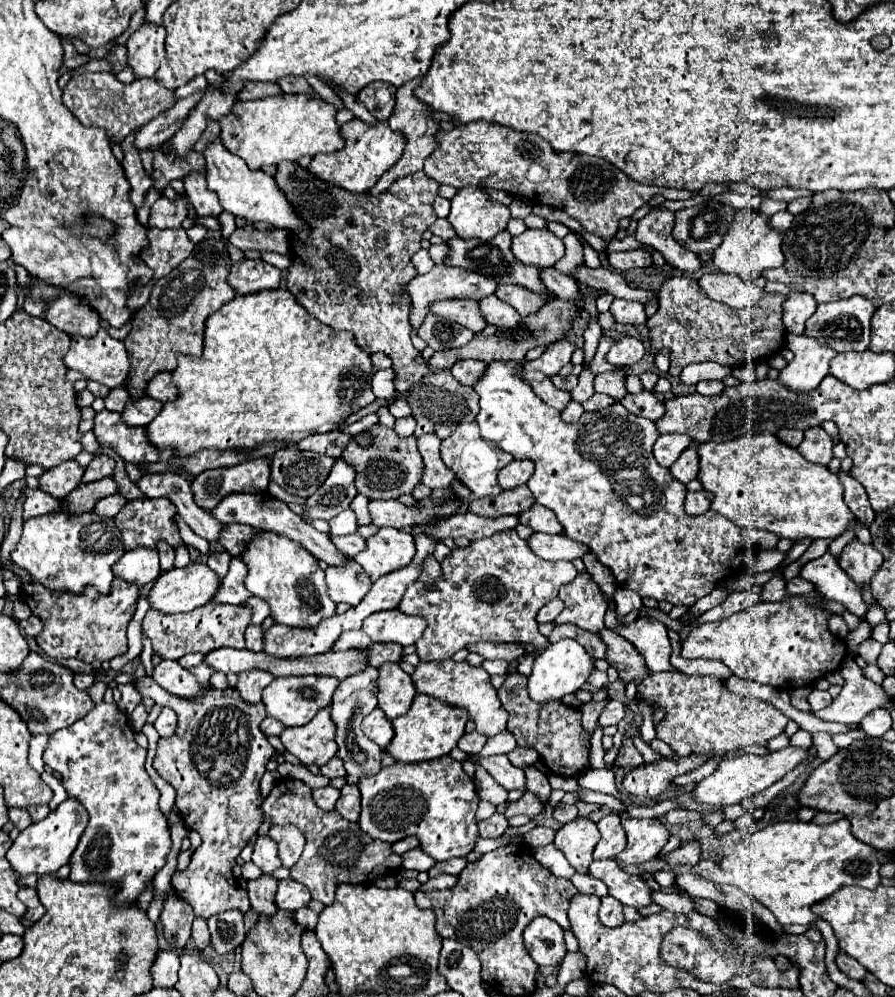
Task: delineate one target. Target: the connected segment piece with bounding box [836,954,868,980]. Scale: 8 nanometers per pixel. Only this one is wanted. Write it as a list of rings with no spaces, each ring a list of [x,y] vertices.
[[[838,954],[836,956],[836,964],[838,964],[838,968],[848,976],[848,978],[852,978],[852,980],[862,980],[868,972],[864,970],[864,966],[860,966],[858,962],[854,962],[852,958],[846,958],[844,954]]]

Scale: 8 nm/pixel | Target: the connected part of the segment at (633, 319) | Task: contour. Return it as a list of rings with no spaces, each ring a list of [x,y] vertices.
[[[614,298],[612,306],[610,306],[610,314],[614,316],[616,322],[632,324],[632,326],[640,326],[648,320],[642,304],[630,302],[630,300],[620,300],[620,298]]]

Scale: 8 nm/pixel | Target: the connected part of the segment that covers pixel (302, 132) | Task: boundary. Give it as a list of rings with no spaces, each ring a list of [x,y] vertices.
[[[282,94],[278,98],[262,98],[252,102],[240,100],[236,108],[218,122],[222,126],[222,144],[240,156],[250,170],[260,170],[266,164],[276,166],[284,160],[296,162],[306,154],[330,154],[344,146],[338,134],[336,108],[326,104],[318,94],[314,94],[314,98],[304,94]]]

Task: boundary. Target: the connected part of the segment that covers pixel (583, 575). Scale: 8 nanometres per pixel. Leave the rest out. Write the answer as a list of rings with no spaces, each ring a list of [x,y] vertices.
[[[578,572],[572,582],[564,584],[560,588],[560,600],[566,604],[566,608],[554,620],[556,624],[570,622],[588,632],[598,632],[604,628],[608,604],[602,590],[588,572]]]

